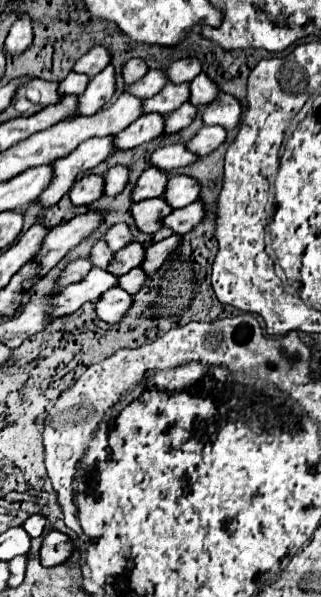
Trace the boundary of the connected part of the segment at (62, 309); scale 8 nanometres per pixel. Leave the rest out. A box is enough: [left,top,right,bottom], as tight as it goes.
[51,268,119,318]

